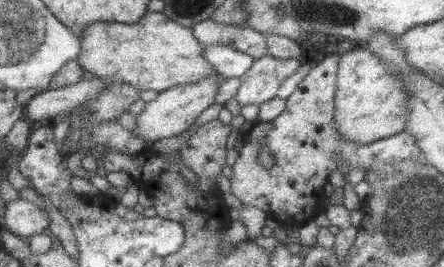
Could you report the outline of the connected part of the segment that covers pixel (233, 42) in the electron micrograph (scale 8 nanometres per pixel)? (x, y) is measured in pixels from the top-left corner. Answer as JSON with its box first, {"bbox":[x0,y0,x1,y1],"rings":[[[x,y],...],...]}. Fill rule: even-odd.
{"bbox":[192,20,266,60],"rings":[[[211,20],[192,25],[192,36],[200,45],[228,45],[256,60],[266,56],[265,36],[242,25],[216,24]]]}

